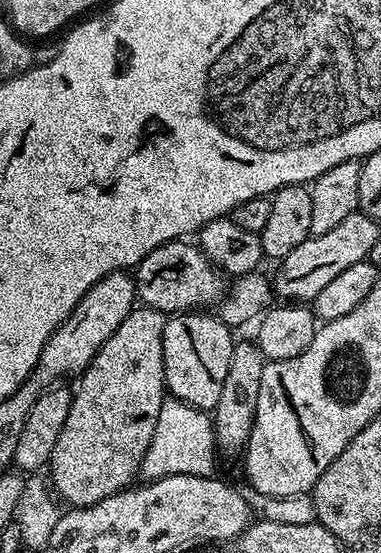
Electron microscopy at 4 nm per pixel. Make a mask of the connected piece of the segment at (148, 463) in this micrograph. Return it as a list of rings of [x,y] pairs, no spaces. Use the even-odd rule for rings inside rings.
[[[165,400],[162,412],[158,412],[154,440],[150,440],[150,448],[140,465],[140,474],[148,480],[171,474],[208,476],[213,473],[212,460],[216,457],[216,449],[214,422],[205,411],[195,410],[190,404],[179,400]]]

